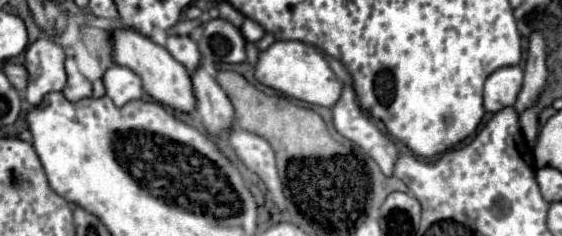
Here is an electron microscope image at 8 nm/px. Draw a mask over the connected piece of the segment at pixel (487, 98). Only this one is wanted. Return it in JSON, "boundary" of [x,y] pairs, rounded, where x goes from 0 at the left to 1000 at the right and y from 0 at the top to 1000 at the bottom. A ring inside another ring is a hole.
{"boundary":[[[900,280],[886,288],[879,314],[868,322],[861,356],[861,458],[865,475],[890,475],[918,432],[918,407],[929,373],[932,305],[925,280]]]}

